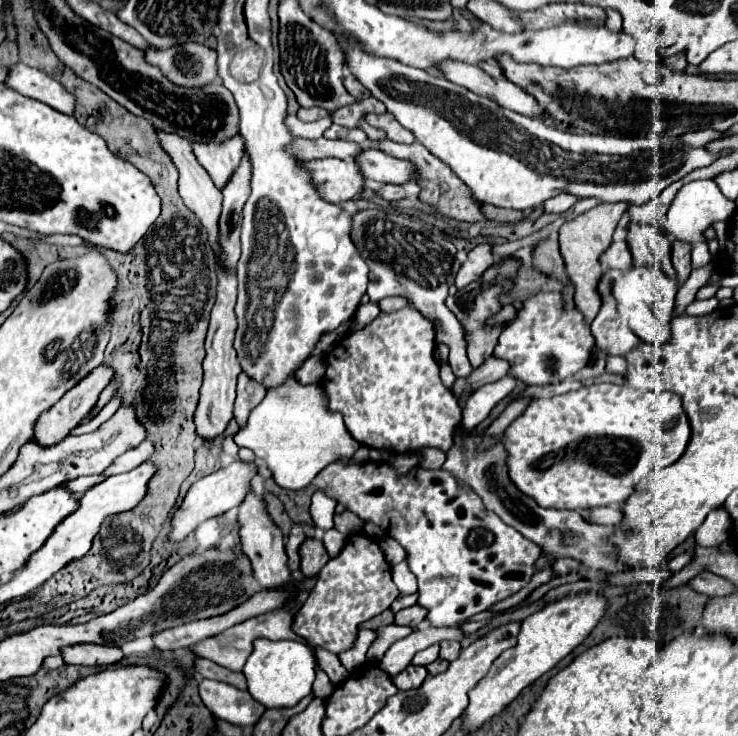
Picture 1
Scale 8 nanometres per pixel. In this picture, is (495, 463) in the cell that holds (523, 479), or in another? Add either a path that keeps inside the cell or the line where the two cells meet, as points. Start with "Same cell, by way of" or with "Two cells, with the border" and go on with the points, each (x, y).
Two cells, with the border (501, 439), (506, 452), (505, 462), (508, 463), (509, 478), (523, 494), (532, 498), (543, 508), (582, 512)

